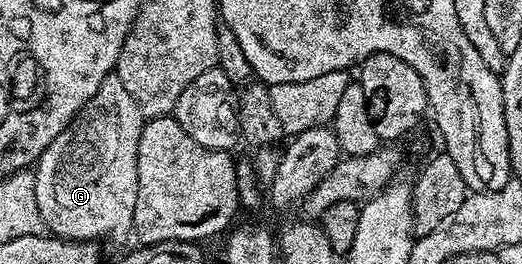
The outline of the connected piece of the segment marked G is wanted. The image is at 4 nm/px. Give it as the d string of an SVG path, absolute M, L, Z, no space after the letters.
M110 75L94 91L94 95L67 125L42 151L34 166L38 211L49 234L65 241L95 242L96 237L124 237L132 233L134 203L138 203L138 139L142 139L145 115L130 99L130 91L122 87L122 79Z

